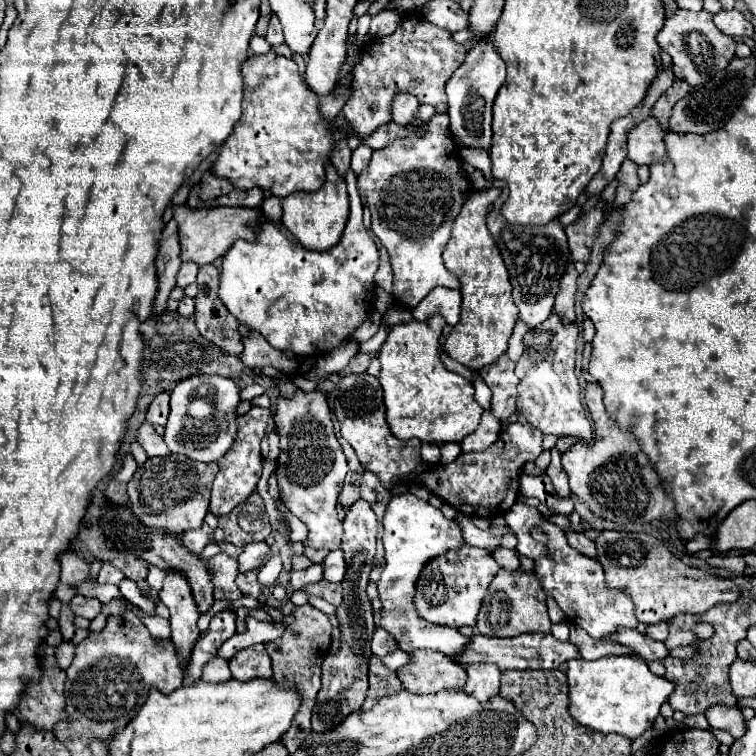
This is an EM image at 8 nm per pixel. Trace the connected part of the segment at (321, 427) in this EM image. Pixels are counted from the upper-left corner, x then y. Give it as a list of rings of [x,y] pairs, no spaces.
[[[298,391],[292,399],[278,399],[274,413],[276,429],[280,431],[278,485],[282,503],[308,527],[304,547],[338,549],[342,539],[342,521],[336,513],[338,495],[348,473],[346,455],[334,435],[332,413],[326,395],[320,391]]]

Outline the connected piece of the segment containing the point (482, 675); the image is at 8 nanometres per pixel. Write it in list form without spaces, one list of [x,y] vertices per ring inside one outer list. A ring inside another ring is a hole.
[[[472,663],[466,667],[466,685],[464,691],[474,695],[478,701],[488,701],[500,691],[500,669],[496,663]]]

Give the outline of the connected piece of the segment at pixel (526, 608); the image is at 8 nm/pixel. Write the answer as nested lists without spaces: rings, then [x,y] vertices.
[[[502,569],[496,573],[492,585],[486,591],[482,601],[482,609],[478,613],[478,633],[492,635],[492,637],[516,637],[528,631],[550,633],[550,619],[546,607],[546,593],[540,587],[534,571],[508,571]]]

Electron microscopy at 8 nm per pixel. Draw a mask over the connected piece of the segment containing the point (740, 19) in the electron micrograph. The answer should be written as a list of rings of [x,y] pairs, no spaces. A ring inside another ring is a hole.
[[[738,9],[716,13],[714,23],[716,23],[716,27],[720,27],[720,31],[724,31],[726,35],[732,35],[736,39],[754,35],[754,25]]]

